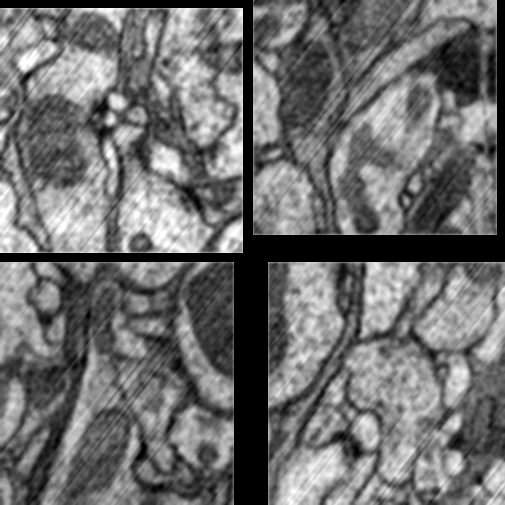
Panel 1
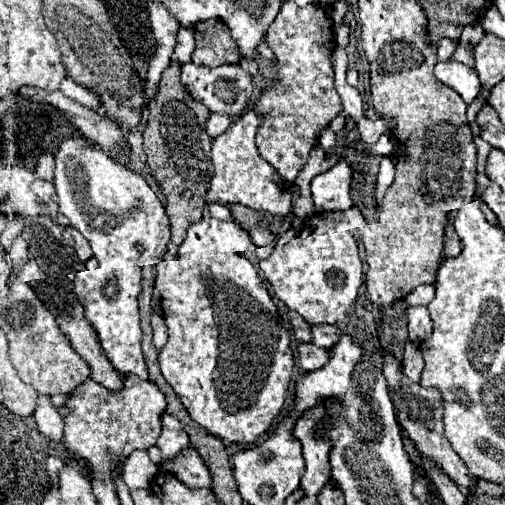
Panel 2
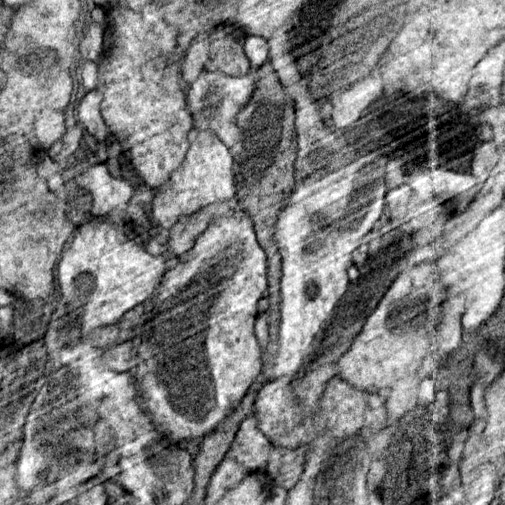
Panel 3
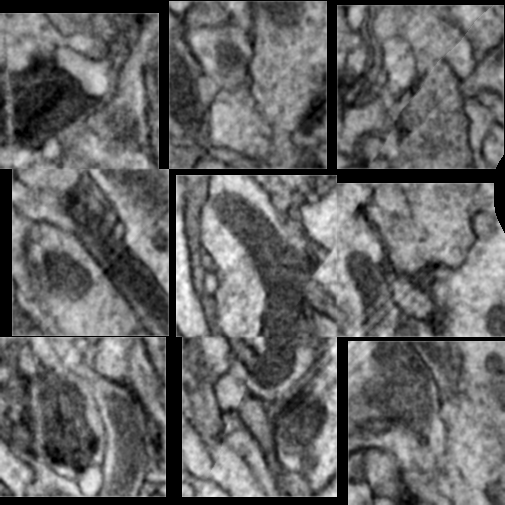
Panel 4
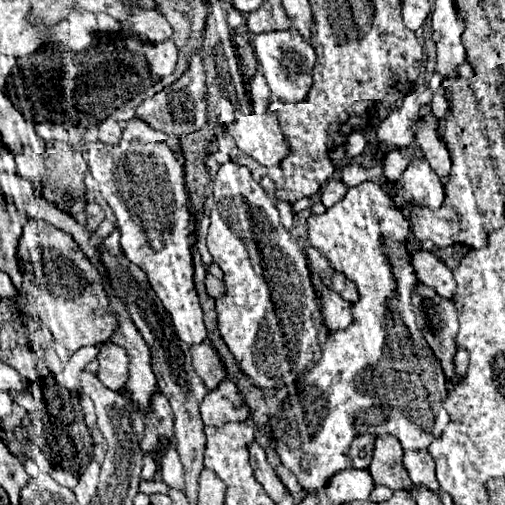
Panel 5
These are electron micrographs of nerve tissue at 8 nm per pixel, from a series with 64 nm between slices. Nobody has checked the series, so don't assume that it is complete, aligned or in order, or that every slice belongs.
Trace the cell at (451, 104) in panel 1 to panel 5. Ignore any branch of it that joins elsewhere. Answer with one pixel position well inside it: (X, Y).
(110, 132)

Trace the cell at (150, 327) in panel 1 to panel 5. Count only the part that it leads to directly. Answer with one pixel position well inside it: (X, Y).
(335, 313)

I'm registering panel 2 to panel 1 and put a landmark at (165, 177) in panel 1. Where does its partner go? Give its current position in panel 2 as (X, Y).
(329, 205)

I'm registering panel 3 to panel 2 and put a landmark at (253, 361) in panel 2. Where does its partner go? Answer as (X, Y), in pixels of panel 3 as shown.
(169, 361)

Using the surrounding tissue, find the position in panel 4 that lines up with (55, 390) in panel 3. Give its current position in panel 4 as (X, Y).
(405, 356)

